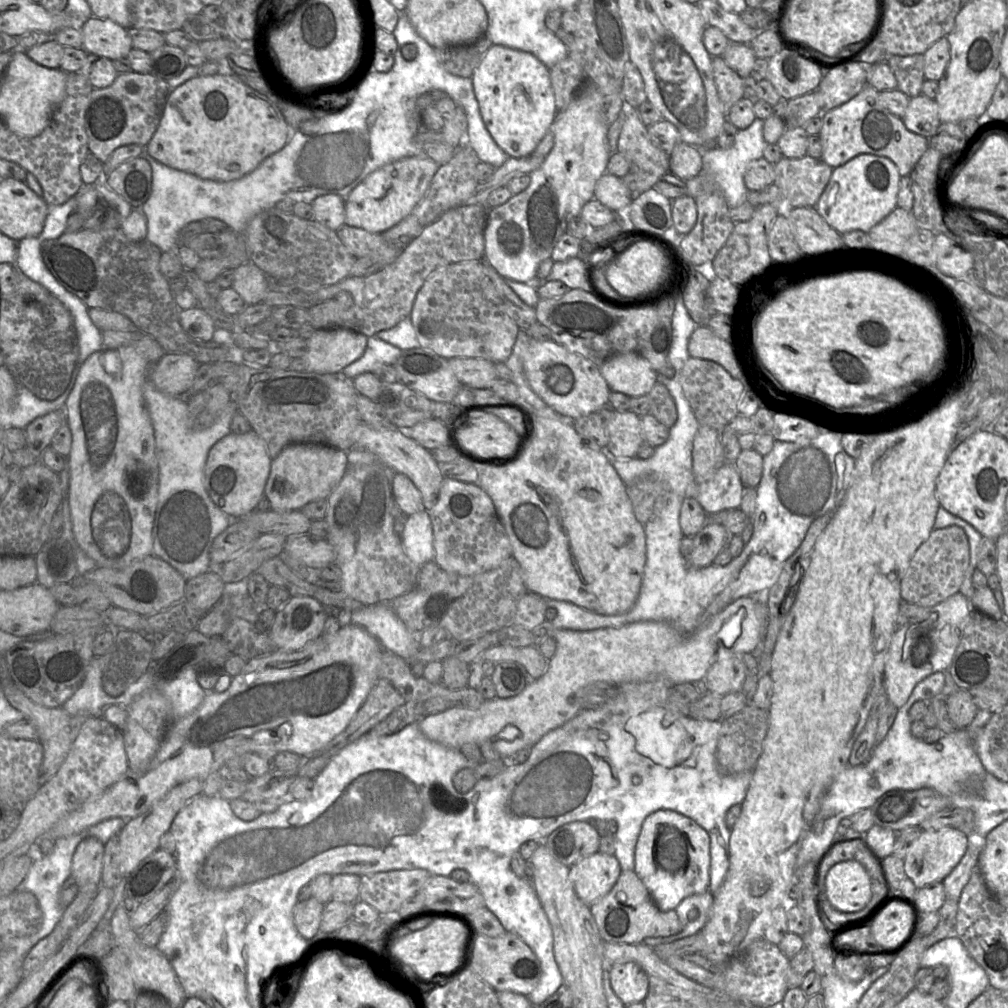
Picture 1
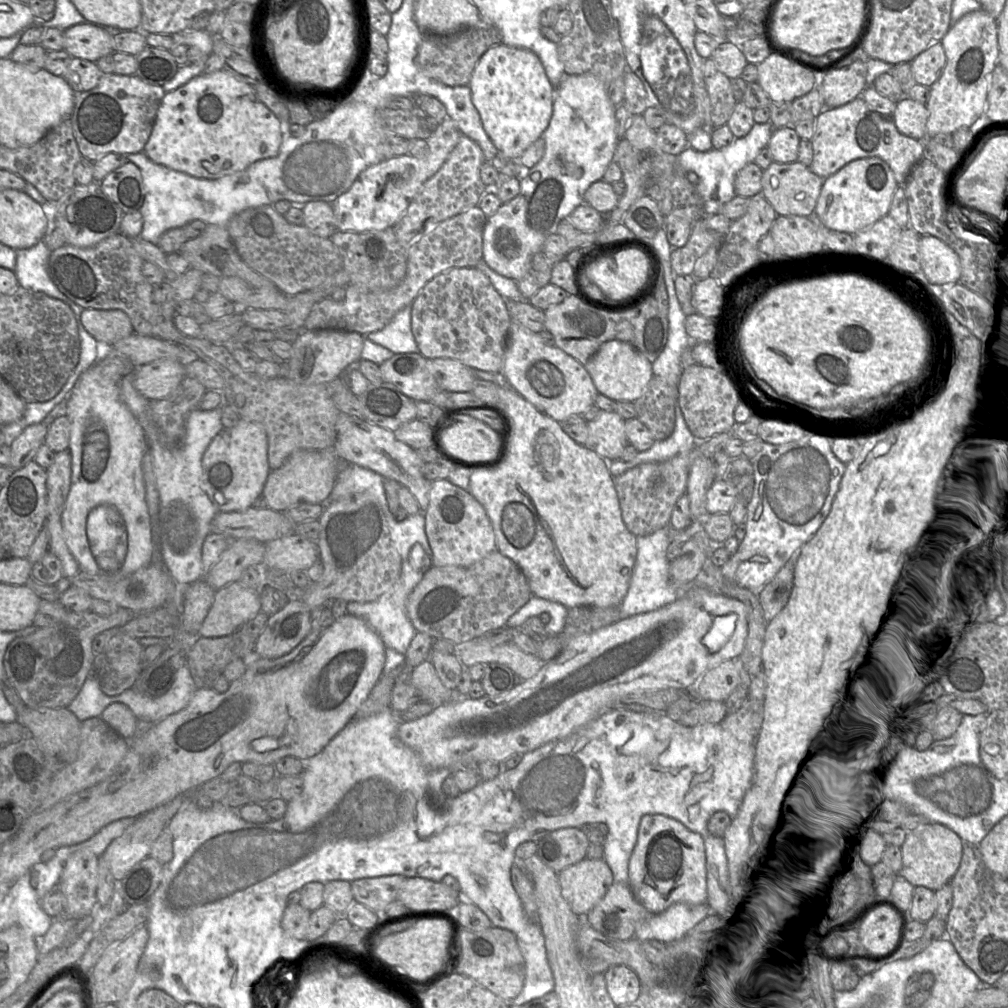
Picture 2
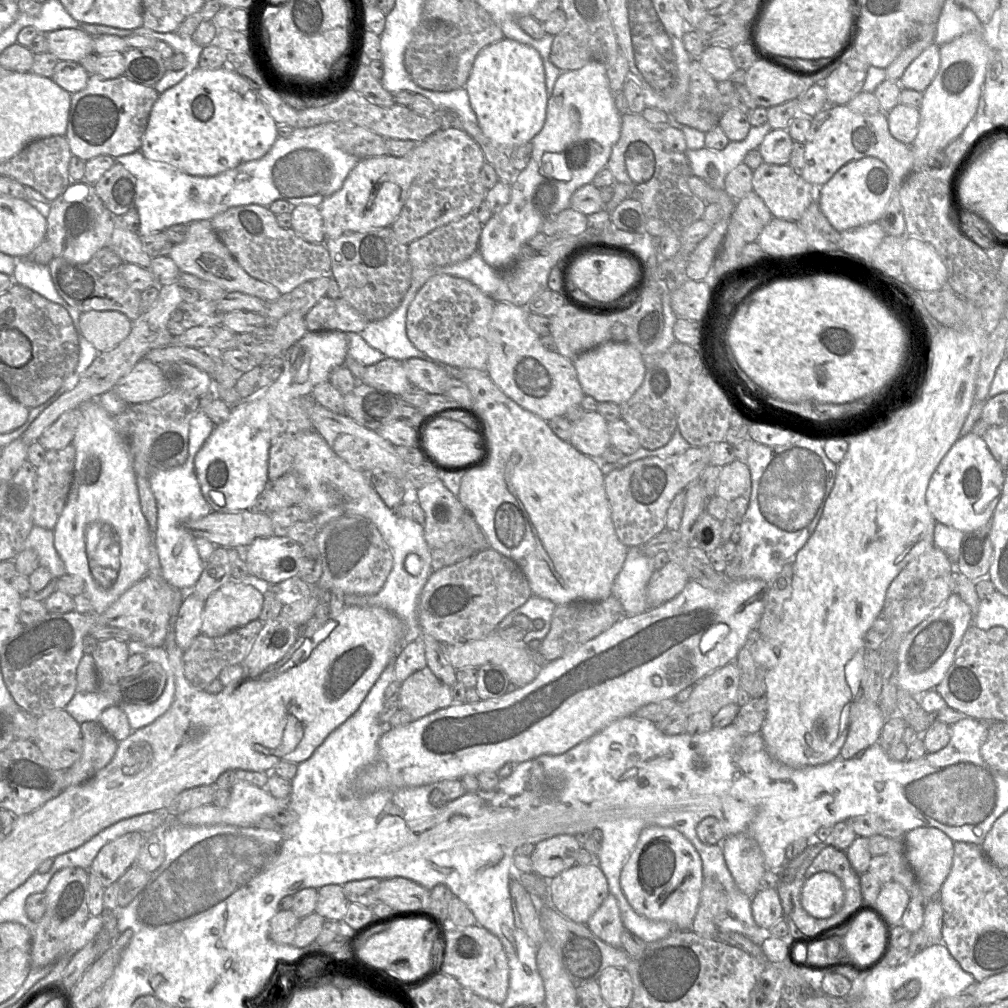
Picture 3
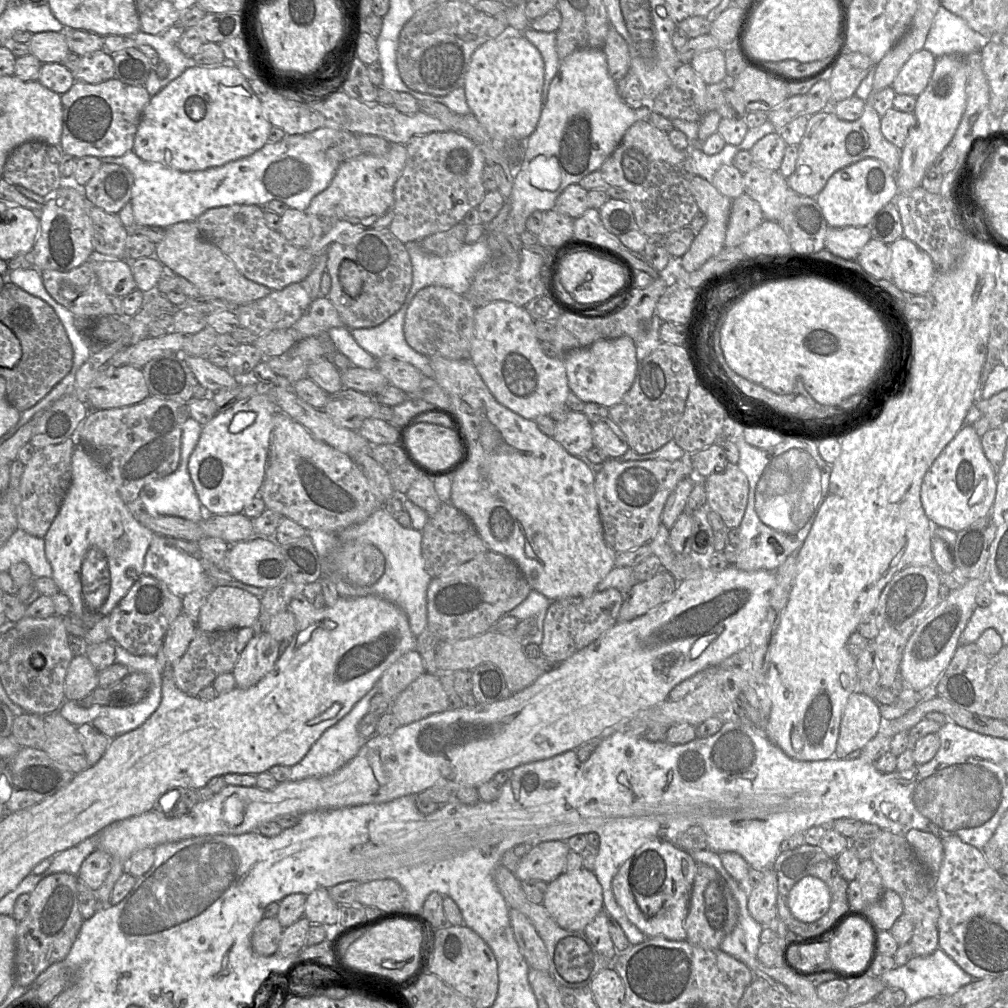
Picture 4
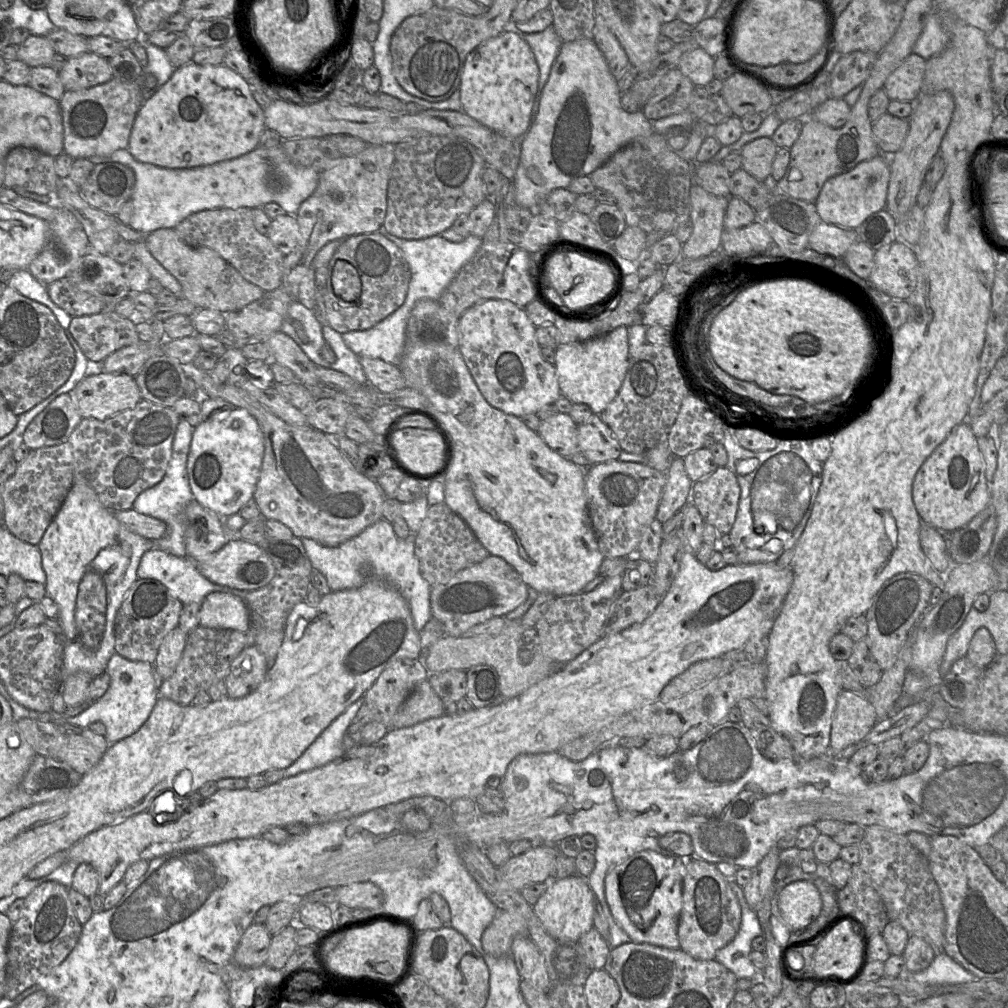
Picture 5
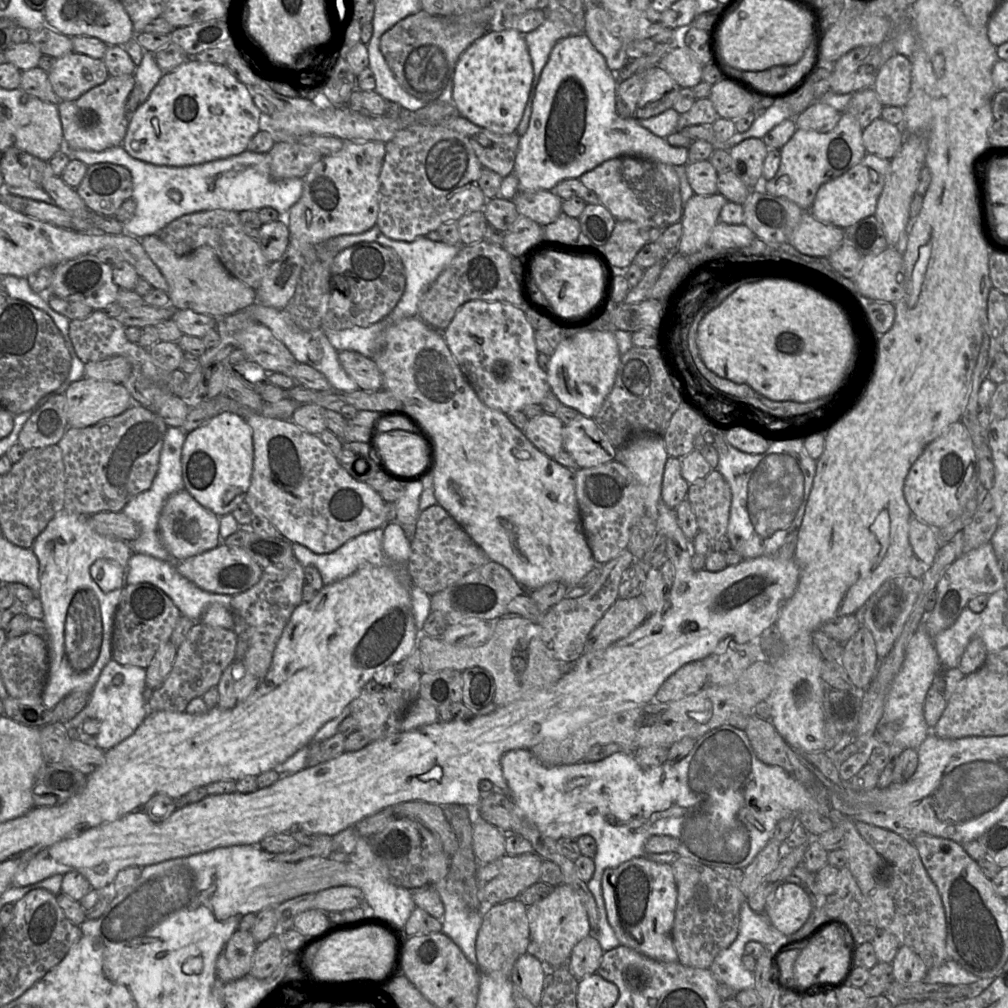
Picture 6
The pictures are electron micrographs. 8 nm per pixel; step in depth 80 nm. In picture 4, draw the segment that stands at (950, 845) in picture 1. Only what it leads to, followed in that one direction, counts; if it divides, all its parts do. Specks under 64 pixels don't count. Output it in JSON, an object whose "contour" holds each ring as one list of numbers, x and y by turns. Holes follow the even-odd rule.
{"contour":[[911,829,905,834,905,838,918,859,935,878,939,872,944,857,942,839,930,832,917,829]]}

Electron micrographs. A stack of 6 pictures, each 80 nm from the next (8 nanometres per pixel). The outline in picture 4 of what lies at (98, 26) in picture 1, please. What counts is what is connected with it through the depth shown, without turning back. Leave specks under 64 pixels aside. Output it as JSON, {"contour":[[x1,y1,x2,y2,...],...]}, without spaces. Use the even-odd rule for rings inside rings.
{"contour":[[61,32,33,34,30,40,30,52,42,64,62,63,71,54]]}

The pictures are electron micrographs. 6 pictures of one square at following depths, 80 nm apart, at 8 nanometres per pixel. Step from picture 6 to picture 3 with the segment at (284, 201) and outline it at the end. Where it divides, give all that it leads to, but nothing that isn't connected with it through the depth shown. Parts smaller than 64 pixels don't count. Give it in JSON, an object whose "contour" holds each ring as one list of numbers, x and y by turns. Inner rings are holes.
{"contour":[[329,122,326,124,321,124,321,125,317,125,317,126,313,126,309,128,295,129,288,138,282,138,282,137,277,138,272,148,270,149,270,151,264,157,256,159,256,160,252,160,249,162,245,162,234,169,228,170,226,172,223,172,213,177,198,177,198,176,188,175,166,163,148,160,147,158,143,156,143,154,140,151,115,158,114,160,116,164,120,164,124,166,136,178,135,208,140,217,140,226,138,229,138,234,140,236,148,236,151,234,162,232,166,230,167,228,174,225,178,225,178,224,190,224,191,222,195,222,195,221,210,221,215,215,222,213,232,207,245,206,245,205,251,205,251,204,268,207,271,203,273,203,276,200,286,200,289,203,291,203,293,206,309,204,309,205,314,205,318,207,324,199,331,196,342,187,346,177,360,160,357,157,342,150,337,144,336,134,338,132,338,128,339,126,345,126,345,125,354,125,354,124]]}

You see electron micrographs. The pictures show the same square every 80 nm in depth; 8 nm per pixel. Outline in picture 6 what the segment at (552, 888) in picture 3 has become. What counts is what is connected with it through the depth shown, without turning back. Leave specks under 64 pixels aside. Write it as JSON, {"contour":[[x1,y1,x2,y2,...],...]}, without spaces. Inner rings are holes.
{"contour":[[564,883,556,886,553,892,543,900,528,907,527,915,530,928,528,952,538,958,548,970,564,967,574,947,590,934,588,914,579,894]]}

